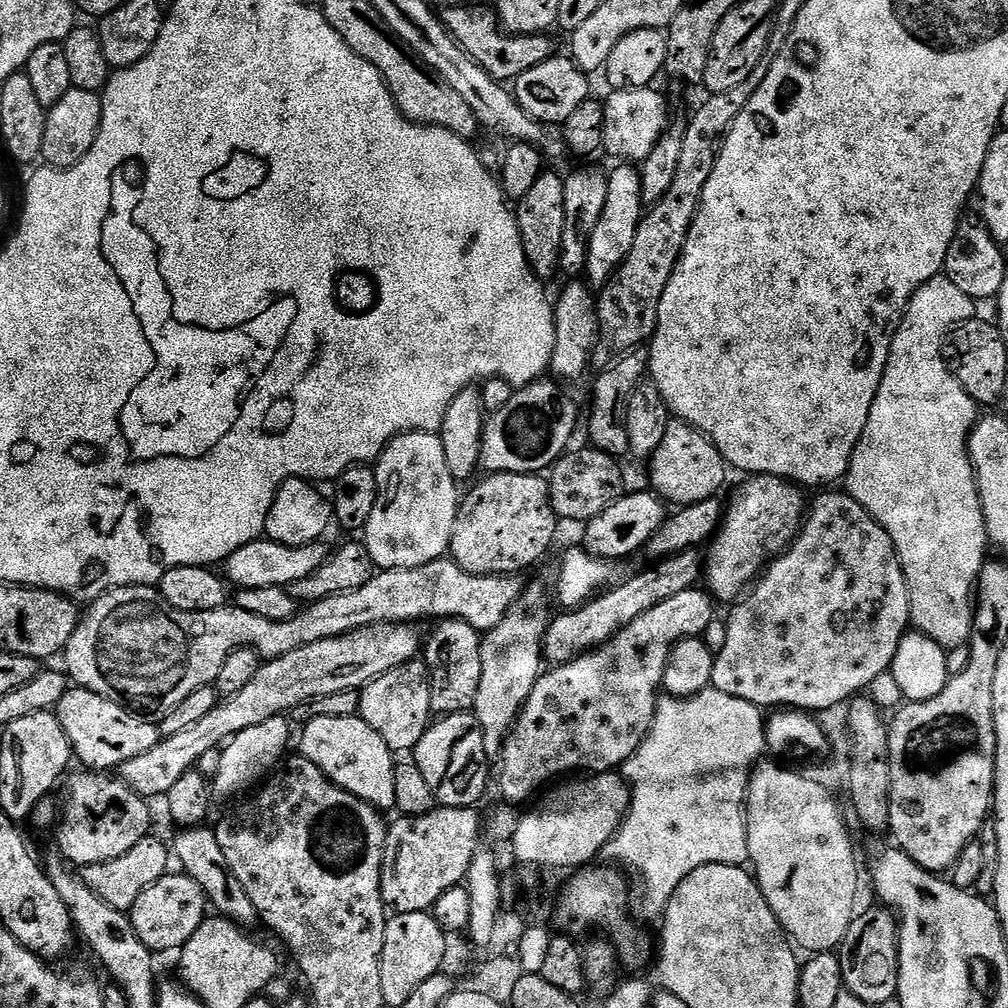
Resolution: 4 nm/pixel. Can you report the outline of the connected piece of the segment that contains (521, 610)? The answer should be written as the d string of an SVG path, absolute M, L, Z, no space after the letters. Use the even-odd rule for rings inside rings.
M529 583L520 594L520 601L494 626L494 630L483 633L482 646L482 682L478 682L478 698L475 713L482 726L484 745L489 757L501 755L508 733L520 717L524 703L530 698L537 678L542 675L544 659L544 635L548 633L550 623L547 606L550 596L536 584Z

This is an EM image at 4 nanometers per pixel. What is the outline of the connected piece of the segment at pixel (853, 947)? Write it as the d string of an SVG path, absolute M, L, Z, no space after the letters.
M883 906L875 907L853 916L850 930L846 930L846 938L838 949L845 989L869 1006L897 999L900 969L900 926L896 913Z

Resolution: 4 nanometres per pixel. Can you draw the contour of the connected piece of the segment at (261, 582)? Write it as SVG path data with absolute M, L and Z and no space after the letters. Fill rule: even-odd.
M261 538L238 546L238 550L234 550L234 554L230 554L228 559L223 561L222 569L224 568L225 572L223 575L227 583L236 590L241 588L266 590L266 586L288 589L294 582L302 582L302 578L310 578L310 574L314 574L318 566L327 562L330 548L326 545L327 543L317 542L306 546L286 546L282 542Z

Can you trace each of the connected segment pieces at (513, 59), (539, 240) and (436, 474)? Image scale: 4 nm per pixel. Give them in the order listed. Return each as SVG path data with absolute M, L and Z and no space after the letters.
M491 3L484 4L460 4L457 8L448 8L439 13L440 20L446 26L448 33L490 74L490 78L501 82L514 82L526 70L534 70L542 62L546 62L554 54L551 35L537 34L534 36L517 36L504 31L499 16Z
M546 170L534 182L534 187L515 205L516 221L526 250L528 265L532 273L541 282L549 282L560 272L562 254L562 236L566 230L566 190L564 176L561 173Z
M404 432L375 461L378 502L362 529L362 542L377 569L413 568L441 559L452 547L462 488L450 474L446 450L434 432Z

